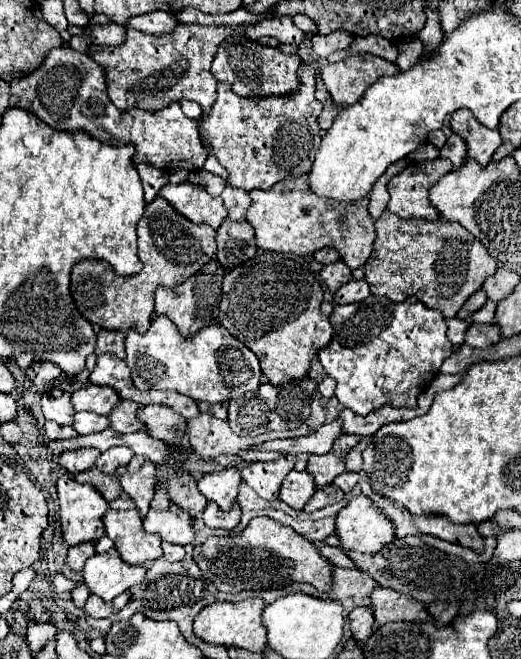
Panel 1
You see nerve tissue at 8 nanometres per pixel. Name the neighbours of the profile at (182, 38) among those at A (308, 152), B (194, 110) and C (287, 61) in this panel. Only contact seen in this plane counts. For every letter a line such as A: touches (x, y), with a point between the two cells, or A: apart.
A: touches (211, 106)
B: touches (195, 102)
C: touches (217, 49)

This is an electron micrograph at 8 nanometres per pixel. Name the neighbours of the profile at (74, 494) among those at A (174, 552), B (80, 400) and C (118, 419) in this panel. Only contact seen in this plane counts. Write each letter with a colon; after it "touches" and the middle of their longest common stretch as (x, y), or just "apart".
A: apart
B: apart
C: apart

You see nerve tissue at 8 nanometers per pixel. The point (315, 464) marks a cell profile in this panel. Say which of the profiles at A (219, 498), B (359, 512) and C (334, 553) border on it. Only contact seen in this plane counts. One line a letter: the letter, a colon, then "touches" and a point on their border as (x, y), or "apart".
A: apart
B: apart
C: apart

